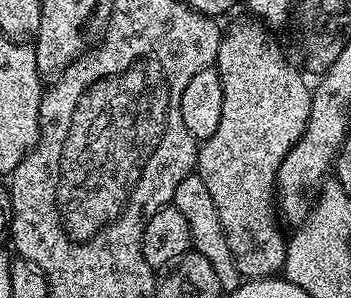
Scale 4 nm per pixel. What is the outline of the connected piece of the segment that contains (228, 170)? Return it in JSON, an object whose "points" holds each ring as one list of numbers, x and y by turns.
{"points":[[240,23,223,32,214,64,222,81,222,121,218,121,214,137,199,144,196,156,198,174,206,181,206,189,218,208,218,221,222,221,226,245,230,245,234,265,238,265,245,280,266,279,283,268,288,245,285,228,278,218,276,174,298,137,302,137,312,104,312,91,304,84,303,77,284,60,279,45,270,36,263,35,259,31,261,28,253,23]]}

